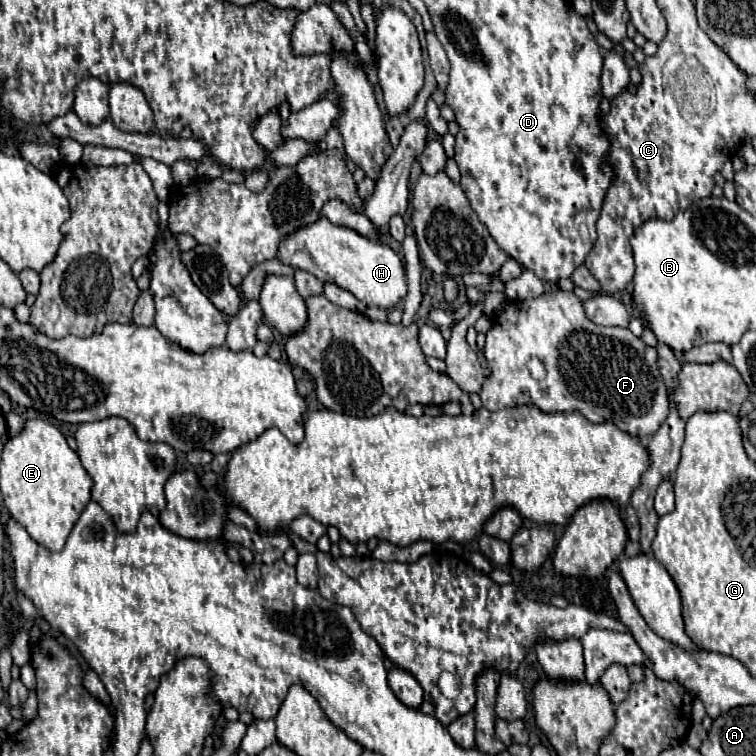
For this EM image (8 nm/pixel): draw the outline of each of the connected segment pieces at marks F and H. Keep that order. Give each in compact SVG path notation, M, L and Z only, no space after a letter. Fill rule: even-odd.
M549 289L535 299L511 301L501 313L497 313L487 331L487 341L483 355L491 367L491 375L485 379L481 389L483 407L489 411L499 411L503 407L517 407L533 403L545 413L573 413L579 411L591 423L613 423L621 431L635 437L649 437L659 431L669 415L669 395L663 377L657 369L657 353L653 347L645 345L629 329L621 327L601 327L587 319L583 301L575 293L563 289ZM537 357L547 371L543 381L531 377L527 361Z
M327 217L285 239L277 259L281 259L285 265L295 265L297 269L313 273L323 283L339 285L367 307L395 309L407 297L407 273L399 255L379 239L365 237L343 225L335 225Z

